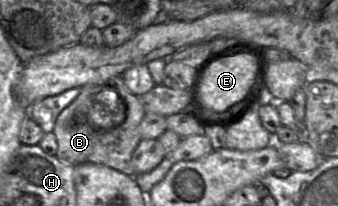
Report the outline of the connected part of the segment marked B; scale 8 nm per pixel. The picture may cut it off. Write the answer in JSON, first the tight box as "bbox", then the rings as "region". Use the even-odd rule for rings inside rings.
{"bbox":[52,76,146,176],"region":[[[122,76],[113,77],[102,85],[84,86],[75,100],[63,109],[56,119],[52,131],[56,136],[58,144],[55,156],[63,163],[72,166],[85,163],[99,164],[129,176],[136,176],[138,174],[135,173],[132,167],[132,154],[141,141],[139,126],[145,115],[146,112],[139,101],[139,96],[130,92]],[[103,88],[114,89],[121,96],[126,106],[126,118],[124,122],[118,127],[109,130],[94,127],[88,119],[89,109],[94,97]]]}

